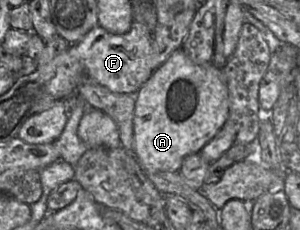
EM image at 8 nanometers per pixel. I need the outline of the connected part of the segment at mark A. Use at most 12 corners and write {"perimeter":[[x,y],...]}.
{"perimeter":[[173,51],[139,88],[134,156],[178,171],[226,123],[223,69]]}

